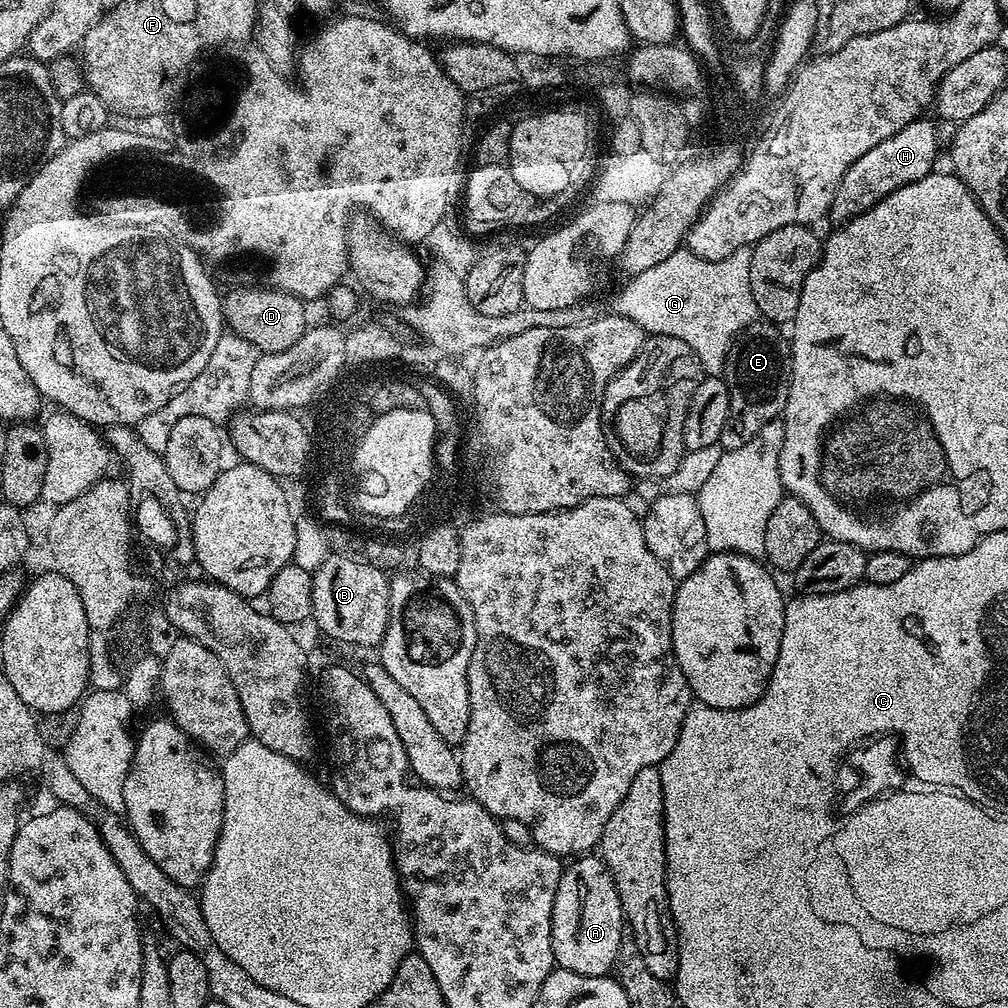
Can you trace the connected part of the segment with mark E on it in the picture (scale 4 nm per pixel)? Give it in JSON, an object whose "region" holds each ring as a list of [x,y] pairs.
{"region":[[[755,322],[729,346],[722,373],[730,393],[728,427],[722,430],[719,443],[724,450],[750,442],[762,426],[783,413],[792,385],[792,358],[789,341],[785,337],[783,340],[780,332],[781,329],[771,322]]]}

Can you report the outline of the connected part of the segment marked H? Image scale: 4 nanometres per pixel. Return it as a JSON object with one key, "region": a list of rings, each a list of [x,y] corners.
{"region":[[[921,118],[902,126],[898,134],[890,134],[890,138],[878,142],[878,146],[866,150],[866,154],[842,174],[842,182],[838,182],[838,190],[834,190],[834,202],[828,211],[833,225],[846,224],[858,218],[858,214],[866,214],[866,210],[894,194],[894,190],[910,186],[910,182],[918,182],[918,178],[926,178],[937,167],[936,151],[939,148],[940,136],[935,126],[928,118]]]}

